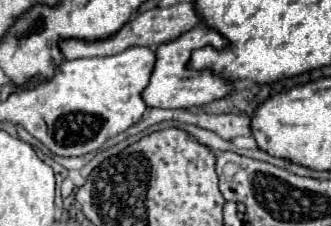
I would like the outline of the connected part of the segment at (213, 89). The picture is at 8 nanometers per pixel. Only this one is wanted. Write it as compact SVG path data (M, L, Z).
M198 23L194 29L182 33L178 39L168 41L168 43L160 43L154 51L156 55L156 63L154 63L154 71L150 75L150 83L146 85L146 89L142 91L142 101L148 107L162 107L162 109L190 109L190 107L202 107L214 99L220 99L224 95L230 93L230 81L212 75L210 71L190 71L186 69L186 63L192 55L192 51L196 47L206 47L212 45L216 49L226 47L226 39L222 35L218 35L216 31L208 29L206 25Z

